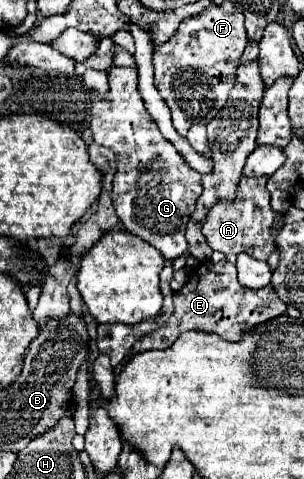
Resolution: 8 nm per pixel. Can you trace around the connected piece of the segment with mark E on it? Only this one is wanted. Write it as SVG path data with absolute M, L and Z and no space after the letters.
M203 261L189 275L189 281L179 291L173 293L173 303L175 303L175 309L171 317L159 329L141 337L131 349L133 355L149 351L149 349L167 349L177 341L179 333L185 333L185 331L217 333L219 337L227 341L239 341L243 339L245 333L253 331L257 325L269 319L275 319L287 311L285 303L279 299L279 295L275 293L271 285L261 287L261 289L243 287L237 281L235 265L231 265L229 261L219 261L219 263Z

